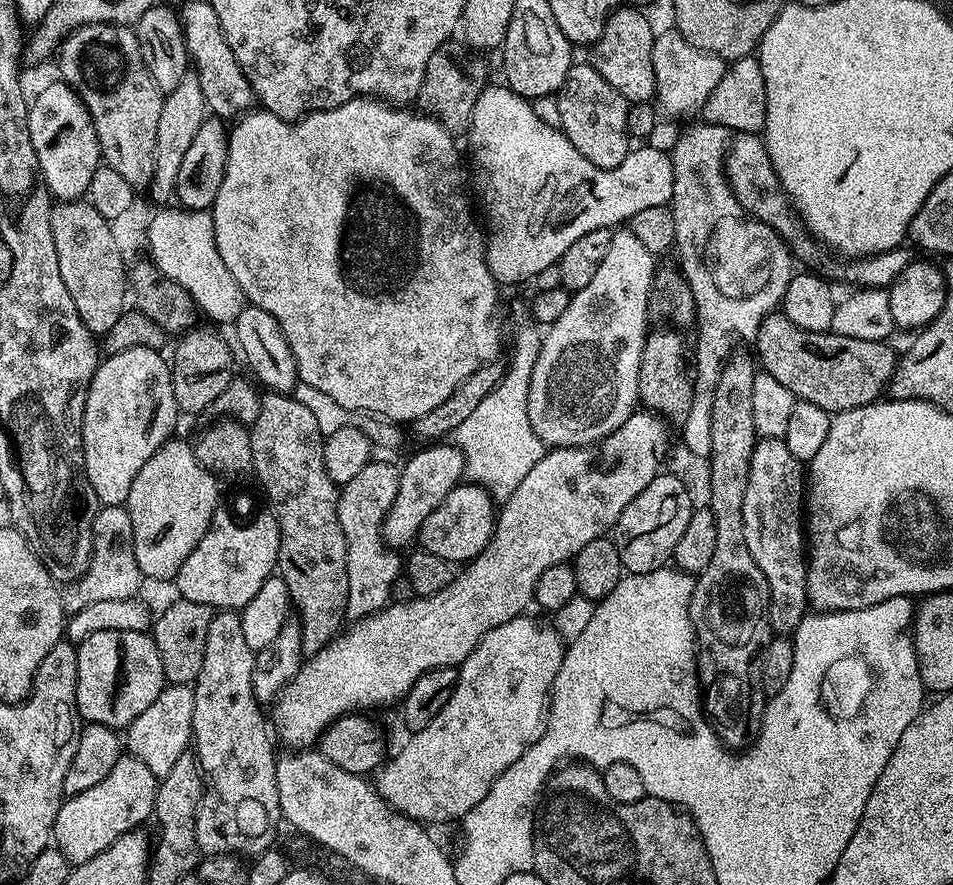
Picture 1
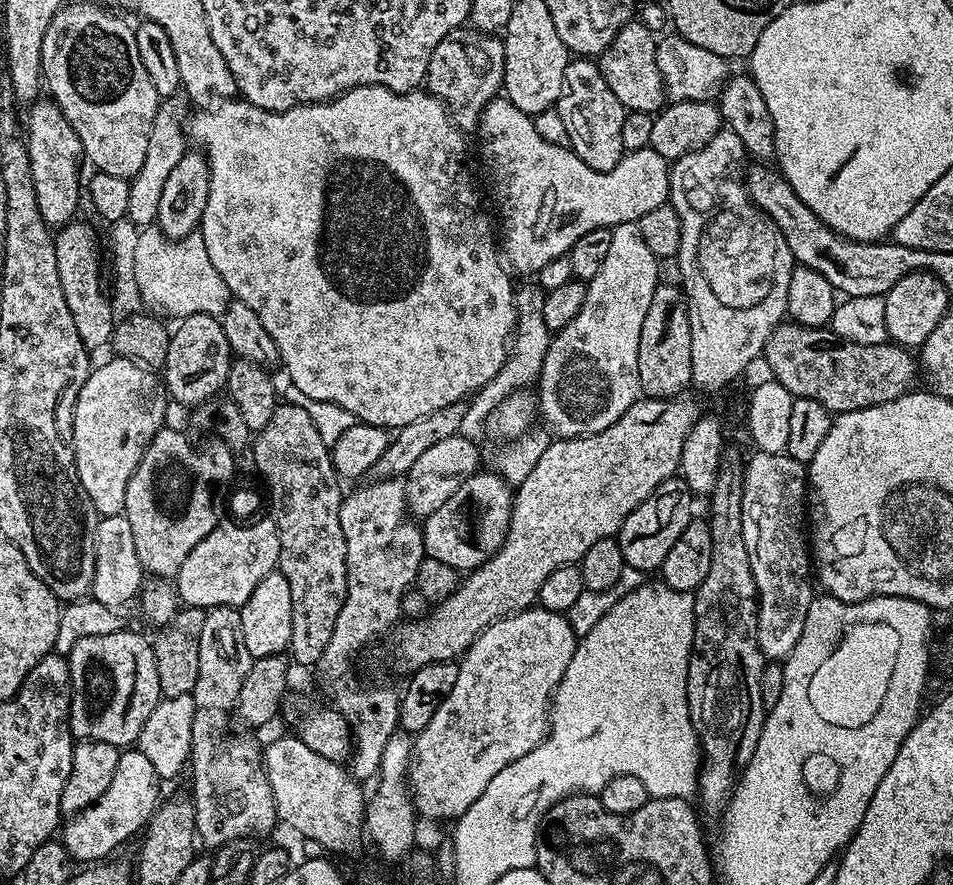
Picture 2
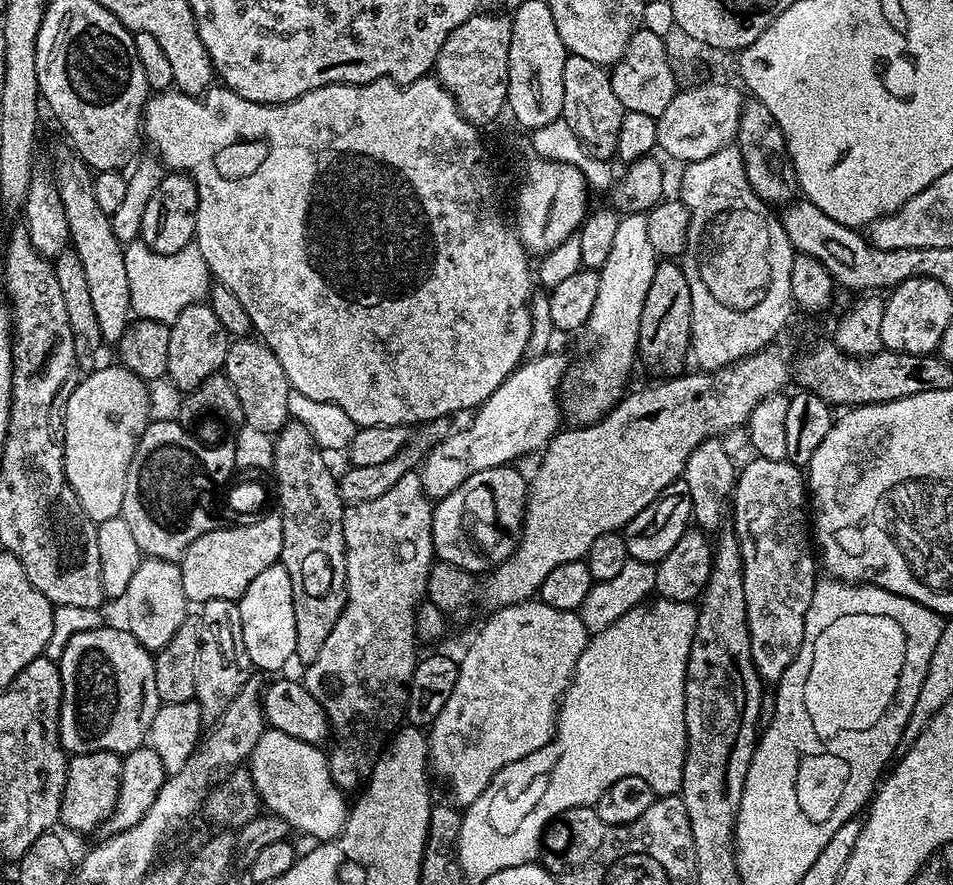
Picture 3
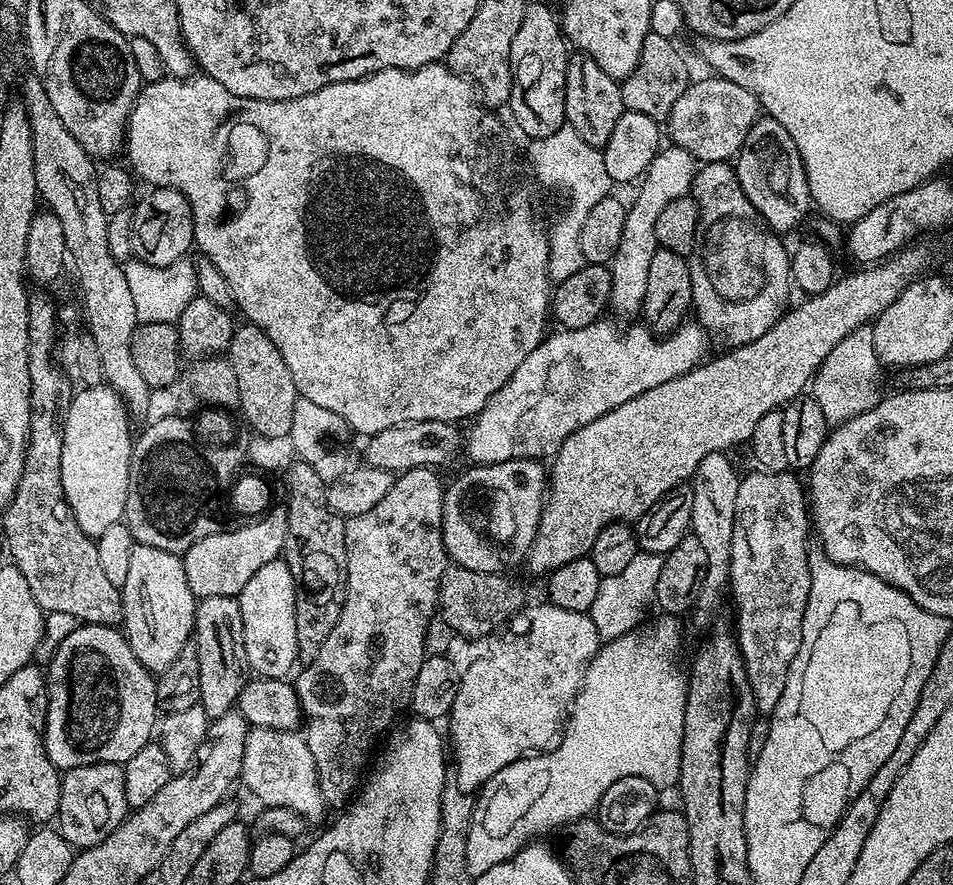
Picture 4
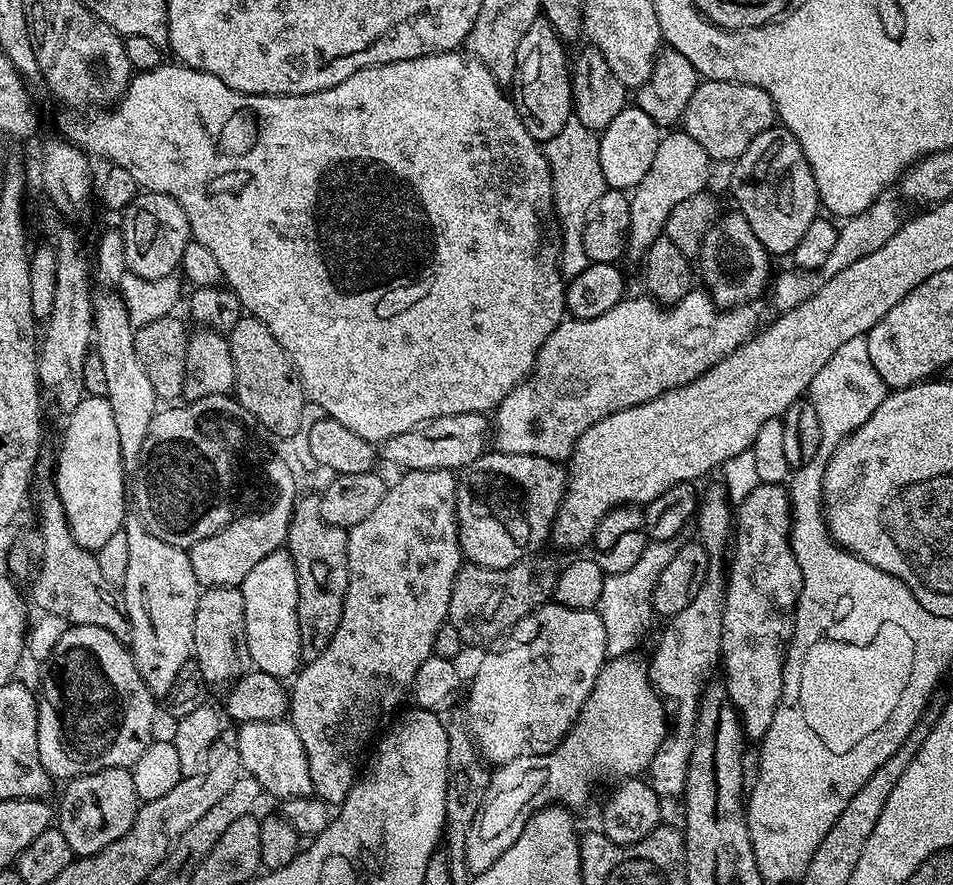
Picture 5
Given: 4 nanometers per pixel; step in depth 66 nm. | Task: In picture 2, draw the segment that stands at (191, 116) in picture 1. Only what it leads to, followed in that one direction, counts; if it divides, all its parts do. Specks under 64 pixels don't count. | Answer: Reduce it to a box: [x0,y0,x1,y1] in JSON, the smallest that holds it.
[126,94,190,229]

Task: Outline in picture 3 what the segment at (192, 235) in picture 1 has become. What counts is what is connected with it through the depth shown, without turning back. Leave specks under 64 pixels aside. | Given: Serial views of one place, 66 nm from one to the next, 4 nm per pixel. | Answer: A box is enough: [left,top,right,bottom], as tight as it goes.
[124,240,211,324]

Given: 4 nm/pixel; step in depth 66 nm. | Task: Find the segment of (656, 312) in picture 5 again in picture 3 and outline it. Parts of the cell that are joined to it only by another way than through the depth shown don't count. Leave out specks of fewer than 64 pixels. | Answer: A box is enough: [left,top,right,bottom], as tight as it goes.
[419,354,566,501]

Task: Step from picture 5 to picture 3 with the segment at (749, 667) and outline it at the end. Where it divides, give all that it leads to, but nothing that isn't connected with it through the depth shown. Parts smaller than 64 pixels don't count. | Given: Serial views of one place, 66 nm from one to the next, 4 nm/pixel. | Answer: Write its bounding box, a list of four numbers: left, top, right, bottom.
[734,459,818,682]

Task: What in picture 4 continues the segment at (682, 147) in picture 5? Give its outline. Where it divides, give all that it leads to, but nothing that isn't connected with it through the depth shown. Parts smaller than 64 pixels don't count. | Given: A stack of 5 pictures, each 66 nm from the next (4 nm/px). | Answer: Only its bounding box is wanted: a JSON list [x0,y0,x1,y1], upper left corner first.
[610,146,698,313]

